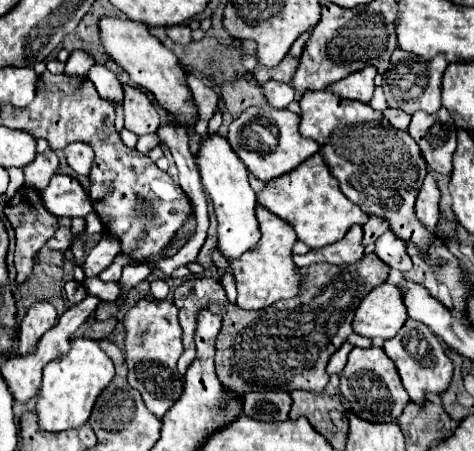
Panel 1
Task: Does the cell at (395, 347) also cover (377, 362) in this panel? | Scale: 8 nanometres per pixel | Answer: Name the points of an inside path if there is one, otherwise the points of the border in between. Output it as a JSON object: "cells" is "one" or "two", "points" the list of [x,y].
{"cells":"two","points":[[381,344],[385,355],[388,355],[388,358],[392,359],[396,365],[401,383],[404,385],[405,391],[408,392],[411,401]]}

